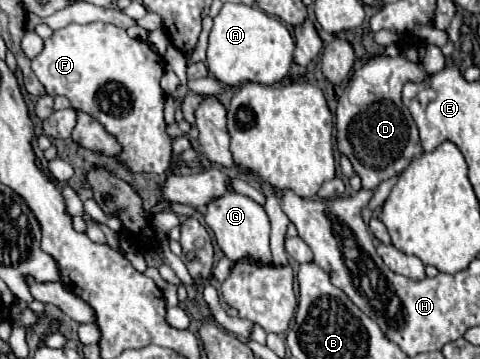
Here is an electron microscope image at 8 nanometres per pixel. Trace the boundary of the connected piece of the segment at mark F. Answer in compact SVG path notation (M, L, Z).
M91 22L85 26L69 24L61 30L55 30L53 36L45 40L43 52L37 58L33 58L33 72L45 86L47 94L67 96L75 110L93 116L107 128L109 134L113 134L121 142L123 146L121 160L125 168L129 168L131 172L163 174L171 166L173 160L171 138L165 132L165 120L163 120L165 92L159 86L159 80L165 72L163 58L155 54L147 42L129 38L127 32L115 24L105 24L105 22Z

